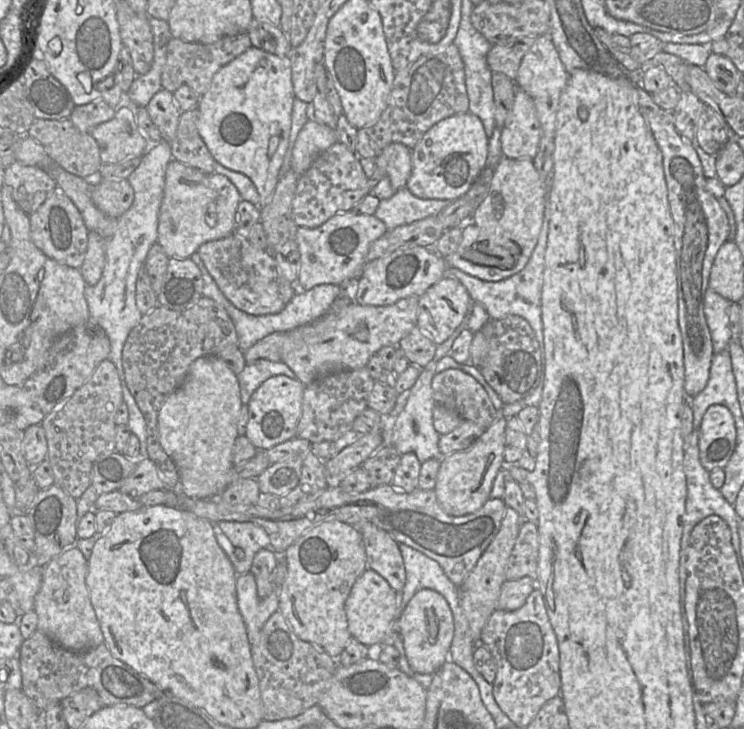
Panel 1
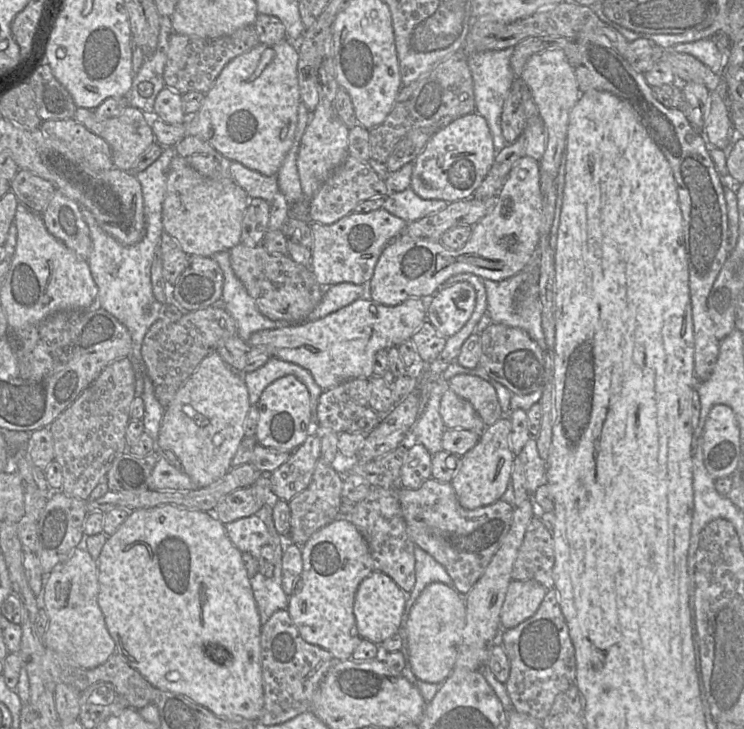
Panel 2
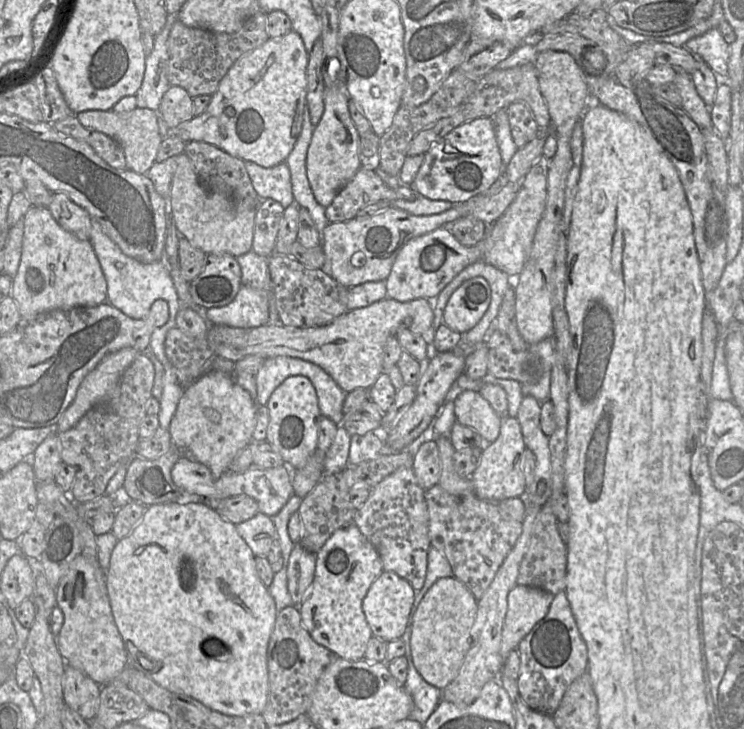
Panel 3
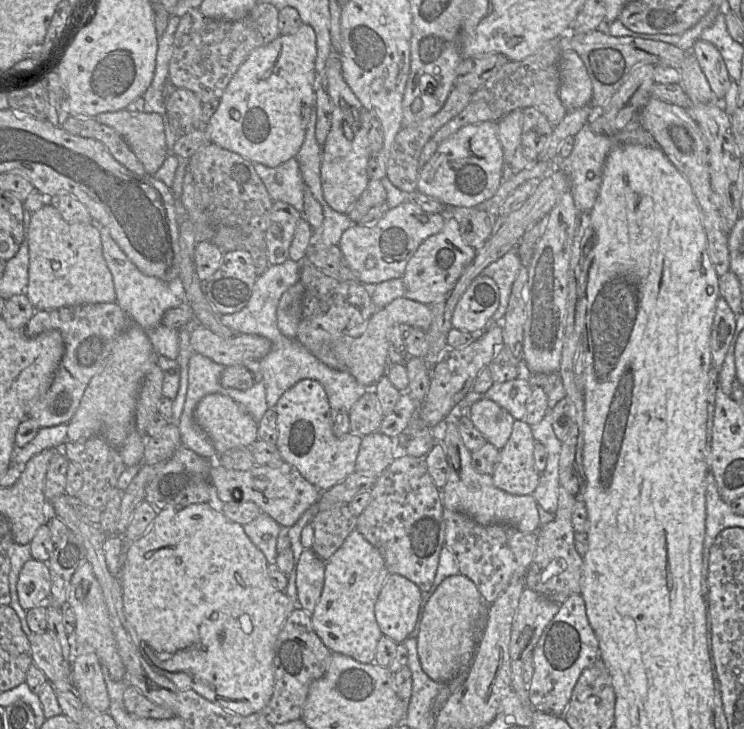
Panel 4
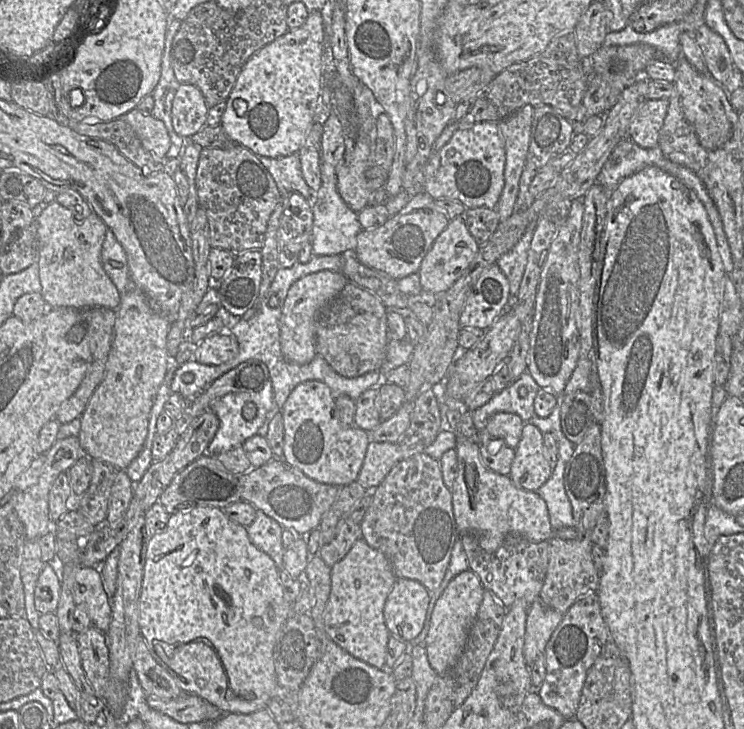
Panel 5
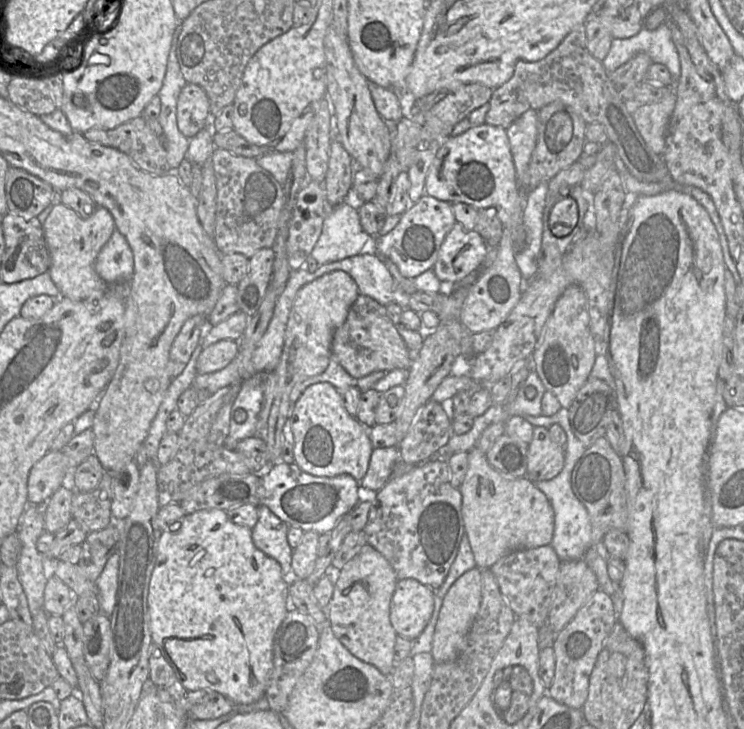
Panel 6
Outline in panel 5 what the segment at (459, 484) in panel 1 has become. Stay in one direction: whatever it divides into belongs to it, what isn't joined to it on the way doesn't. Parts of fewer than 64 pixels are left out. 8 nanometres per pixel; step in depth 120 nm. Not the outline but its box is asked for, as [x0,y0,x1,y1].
[508,423,552,492]

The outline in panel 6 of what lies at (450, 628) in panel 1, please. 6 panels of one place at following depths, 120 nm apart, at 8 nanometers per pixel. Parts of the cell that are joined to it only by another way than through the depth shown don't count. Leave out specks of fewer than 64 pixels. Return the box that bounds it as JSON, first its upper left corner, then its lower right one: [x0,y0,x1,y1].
[431,567,481,664]

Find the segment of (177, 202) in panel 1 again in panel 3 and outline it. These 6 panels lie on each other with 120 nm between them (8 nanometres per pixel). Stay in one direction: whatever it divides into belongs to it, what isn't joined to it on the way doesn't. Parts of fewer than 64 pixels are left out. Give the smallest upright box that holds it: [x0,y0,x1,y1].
[171,154,256,257]

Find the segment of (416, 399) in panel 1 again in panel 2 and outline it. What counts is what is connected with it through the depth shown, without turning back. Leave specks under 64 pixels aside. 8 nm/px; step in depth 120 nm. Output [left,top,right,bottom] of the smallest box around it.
[410,374,448,456]

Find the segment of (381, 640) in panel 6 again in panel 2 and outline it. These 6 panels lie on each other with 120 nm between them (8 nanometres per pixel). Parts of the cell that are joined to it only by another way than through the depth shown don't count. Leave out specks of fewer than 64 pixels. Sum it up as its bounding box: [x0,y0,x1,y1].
[287,518,375,661]

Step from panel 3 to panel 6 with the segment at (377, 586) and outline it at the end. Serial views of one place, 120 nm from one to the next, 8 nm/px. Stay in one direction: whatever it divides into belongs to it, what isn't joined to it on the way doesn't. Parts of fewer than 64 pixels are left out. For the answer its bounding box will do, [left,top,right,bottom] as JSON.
[390,578,434,640]

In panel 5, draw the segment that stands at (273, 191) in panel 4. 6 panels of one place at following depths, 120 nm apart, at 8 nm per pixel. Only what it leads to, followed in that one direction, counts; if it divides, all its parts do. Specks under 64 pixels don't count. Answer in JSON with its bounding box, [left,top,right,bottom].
[257,152,317,209]

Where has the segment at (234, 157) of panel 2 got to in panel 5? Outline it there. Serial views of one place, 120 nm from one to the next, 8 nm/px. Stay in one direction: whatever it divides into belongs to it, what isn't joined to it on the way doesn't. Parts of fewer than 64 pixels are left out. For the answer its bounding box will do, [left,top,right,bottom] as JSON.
[221,11,324,158]

